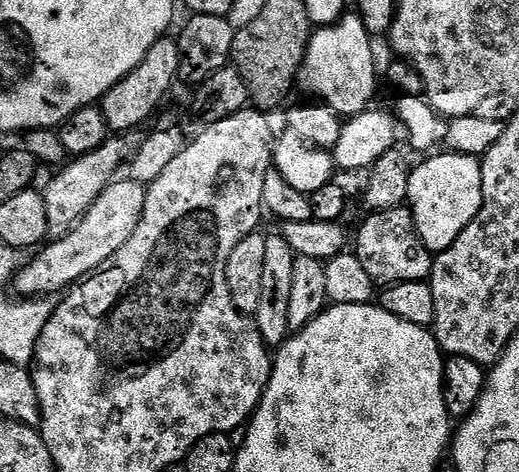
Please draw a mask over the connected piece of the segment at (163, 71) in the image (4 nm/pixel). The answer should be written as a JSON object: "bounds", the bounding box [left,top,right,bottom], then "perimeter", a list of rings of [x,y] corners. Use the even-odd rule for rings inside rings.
{"bounds":[99,37,179,133],"perimeter":[[[162,37],[157,44],[143,57],[143,61],[127,77],[123,77],[114,87],[99,100],[103,117],[107,121],[110,132],[125,133],[141,127],[157,111],[157,106],[165,99],[165,94],[178,82],[179,49],[177,39]]]}

